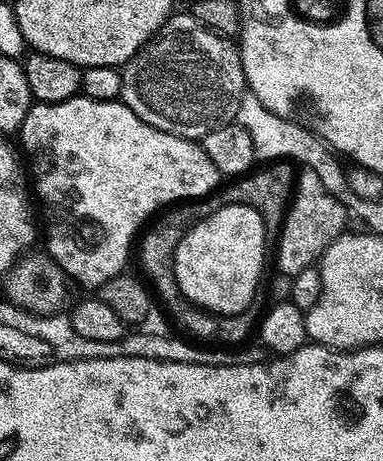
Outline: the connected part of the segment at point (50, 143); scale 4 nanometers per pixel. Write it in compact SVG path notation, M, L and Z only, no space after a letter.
M74 97L72 99L68 99L67 101L59 101L58 103L34 102L32 106L30 106L29 112L25 114L24 121L21 122L19 138L21 138L22 147L20 147L20 150L23 152L23 159L24 162L27 164L28 174L31 176L32 194L35 196L36 202L37 199L39 202L41 202L41 211L43 214L45 214L45 231L43 227L43 239L45 235L44 250L50 255L53 260L55 260L55 262L60 265L61 268L63 268L63 270L65 270L66 276L68 276L68 278L72 280L74 284L82 283L83 286L93 287L93 289L100 289L100 287L102 287L102 285L105 284L107 281L111 281L113 278L116 277L116 275L120 275L126 270L125 262L127 262L128 259L131 259L131 248L134 246L139 232L146 226L145 218L147 218L148 215L150 215L150 217L156 216L162 209L168 208L170 205L180 204L182 201L204 199L206 195L214 194L214 192L218 190L219 184L217 184L217 182L222 182L223 179L223 176L217 172L217 170L215 169L215 165L211 162L211 157L207 157L207 153L203 150L203 148L201 148L200 142L194 141L192 139L184 139L183 137L179 137L178 135L172 135L171 133L160 131L159 129L155 129L151 125L147 125L147 121L143 121L135 114L135 112L133 112L131 108L129 108L128 105L120 101L95 101L94 99L86 99L84 97Z

